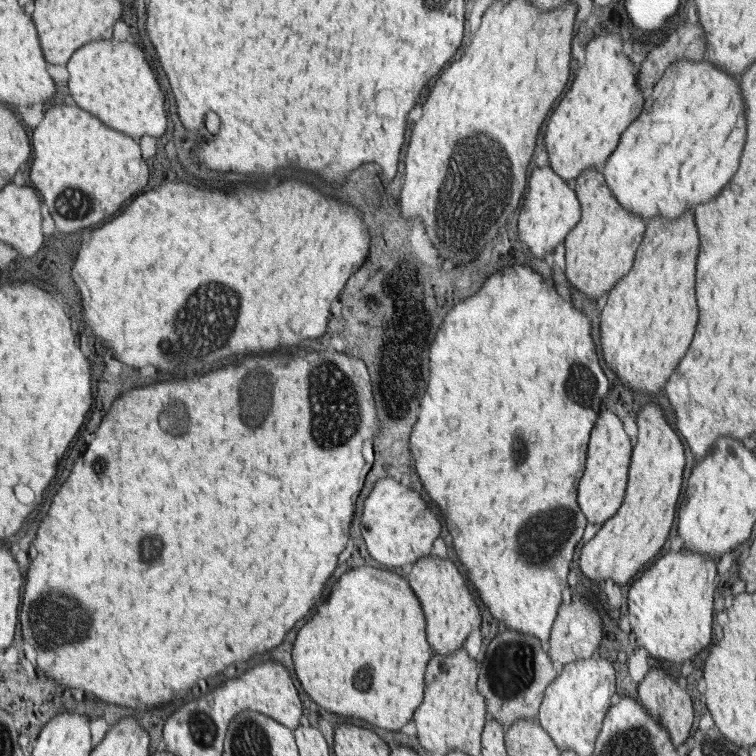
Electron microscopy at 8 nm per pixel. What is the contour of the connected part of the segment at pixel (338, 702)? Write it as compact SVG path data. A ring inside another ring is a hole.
M358 566L358 568L346 572L346 574L342 574L338 578L338 582L332 586L332 592L328 594L326 602L320 604L316 608L312 620L300 628L292 649L292 661L294 661L296 676L304 691L326 711L331 714L337 713L346 719L360 718L363 722L365 720L387 731L400 731L414 717L415 710L419 709L421 706L420 702L423 702L423 699L426 697L426 692L424 691L424 670L427 670L432 654L434 652L432 652L432 647L427 641L427 621L423 605L415 591L412 590L411 583L408 582L406 577L391 571L372 568L372 566Z

